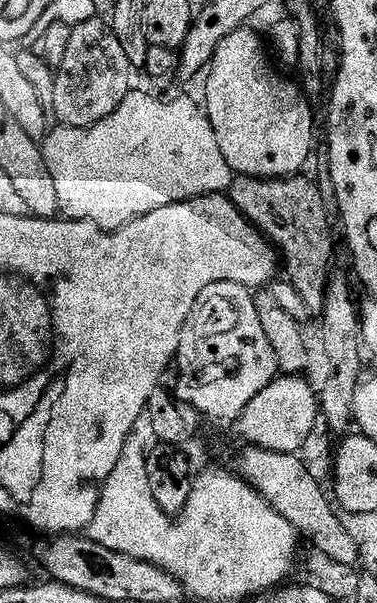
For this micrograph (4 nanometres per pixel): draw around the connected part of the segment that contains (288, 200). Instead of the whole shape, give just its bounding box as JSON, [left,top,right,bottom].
[228,174,334,313]

